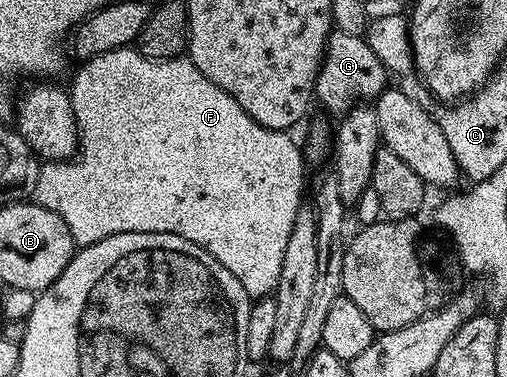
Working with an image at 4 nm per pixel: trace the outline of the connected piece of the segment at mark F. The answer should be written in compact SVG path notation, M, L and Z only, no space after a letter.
M125 46L98 54L91 60L83 61L79 67L76 77L72 80L72 88L70 87L80 139L79 149L70 160L41 163L38 182L34 186L31 199L46 210L58 214L58 218L66 222L72 235L73 245L83 246L102 242L107 236L127 232L178 234L186 238L186 242L194 242L194 246L218 258L218 262L222 262L222 266L226 266L226 270L230 270L230 274L234 274L234 278L242 282L249 297L271 297L276 290L278 274L282 274L282 254L286 254L286 241L290 238L290 230L294 230L296 216L302 207L300 199L304 196L306 156L301 145L299 148L288 137L291 135L287 131L267 128L254 122L254 118L250 118L250 114L246 114L246 110L242 110L242 106L238 106L238 102L234 102L234 98L230 98L226 90L214 86L214 82L210 82L210 78L206 78L206 74L202 74L202 70L198 70L198 66L194 66L187 58L151 60L136 51L135 47Z

